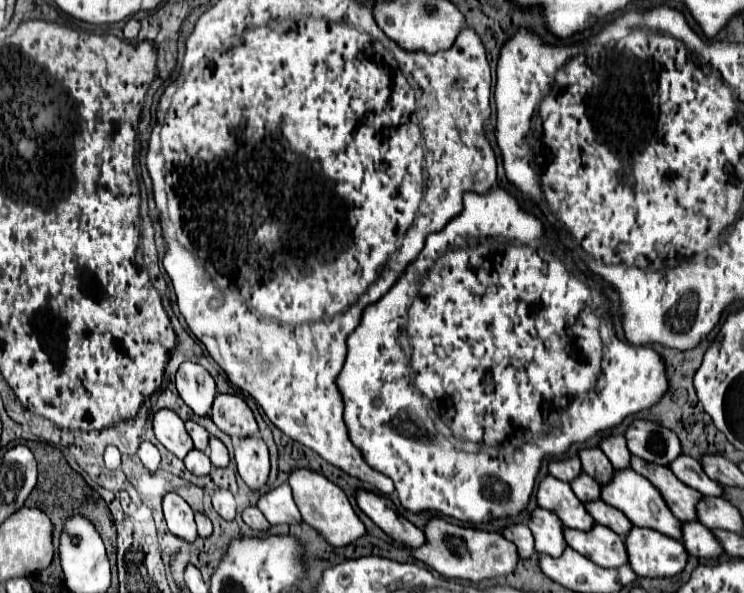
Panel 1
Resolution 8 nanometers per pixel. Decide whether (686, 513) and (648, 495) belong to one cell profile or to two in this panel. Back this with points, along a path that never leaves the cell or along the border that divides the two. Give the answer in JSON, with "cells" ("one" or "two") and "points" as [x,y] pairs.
{"cells":"two","points":[[630,467],[644,478],[649,479],[662,495],[663,501],[670,509],[670,512],[674,514],[677,521],[682,523]]}

